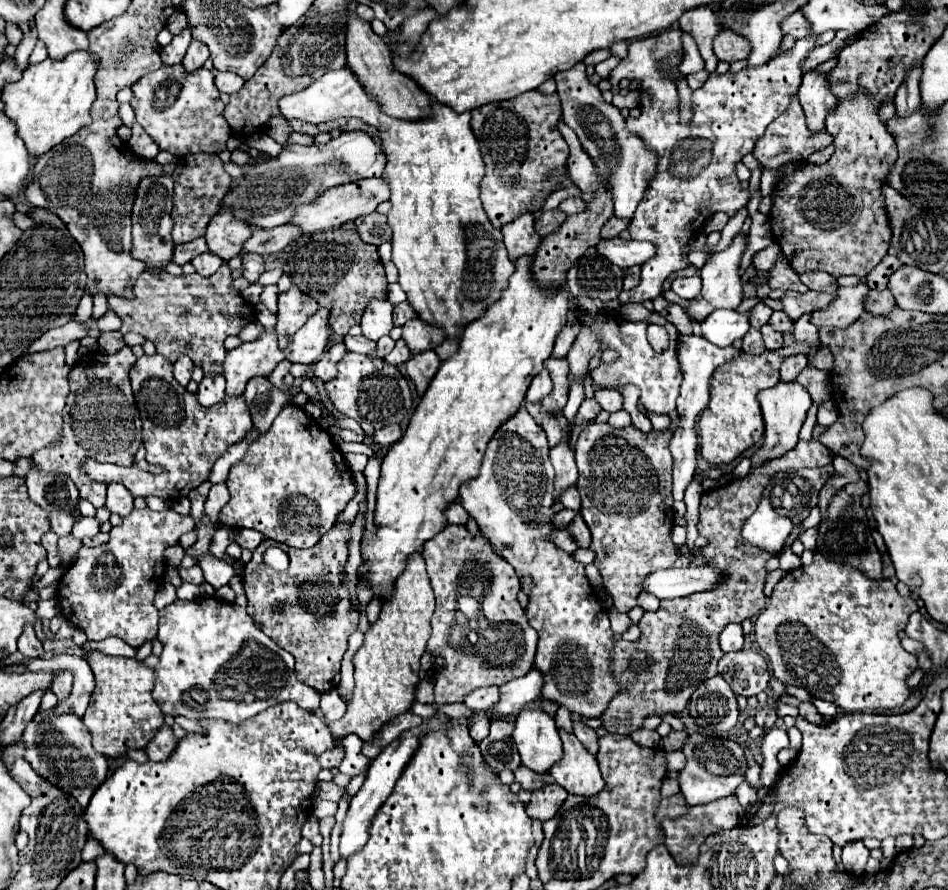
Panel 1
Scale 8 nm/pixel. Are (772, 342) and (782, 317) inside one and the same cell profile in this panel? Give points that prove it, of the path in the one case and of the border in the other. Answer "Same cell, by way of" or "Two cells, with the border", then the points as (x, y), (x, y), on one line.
Two cells, with the border (769, 323), (774, 327), (774, 330), (777, 330), (779, 333), (783, 333)

